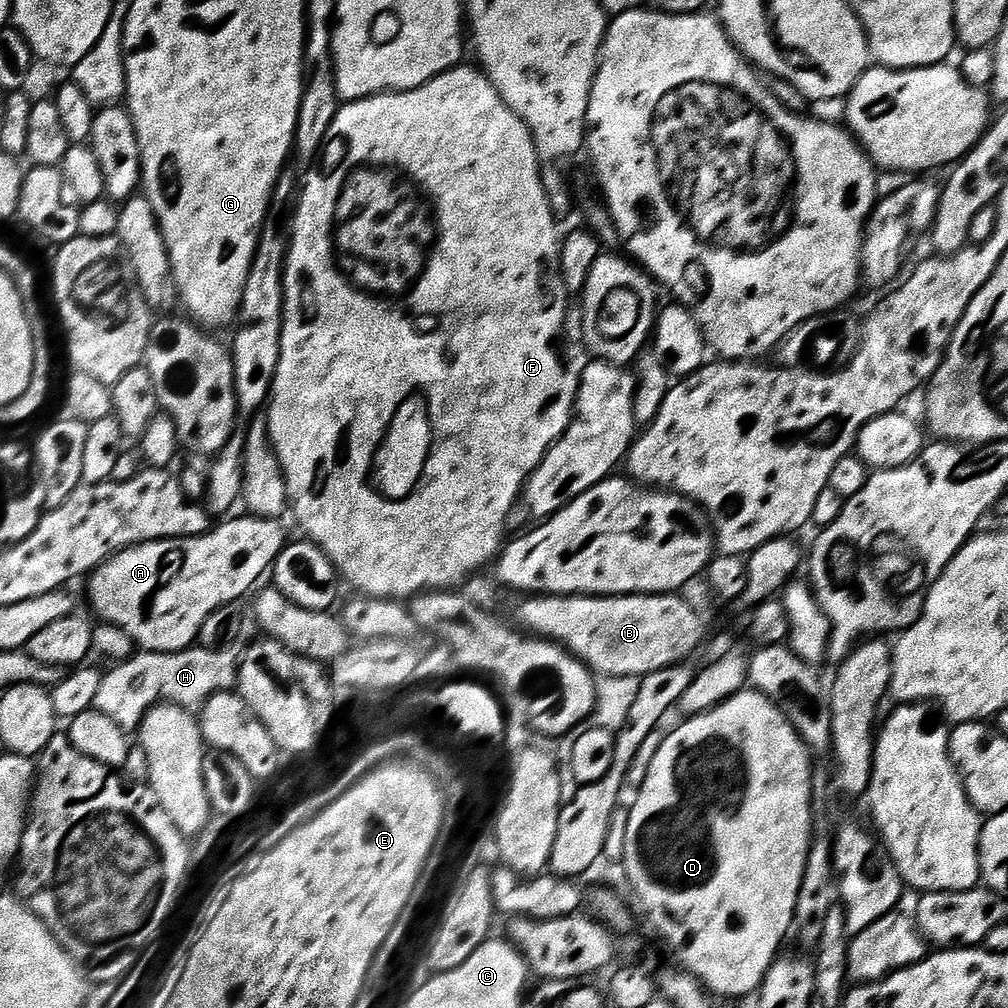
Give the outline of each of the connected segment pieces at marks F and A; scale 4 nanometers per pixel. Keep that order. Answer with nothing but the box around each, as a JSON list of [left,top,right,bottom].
[[266,66,581,602],[86,515,290,652]]

